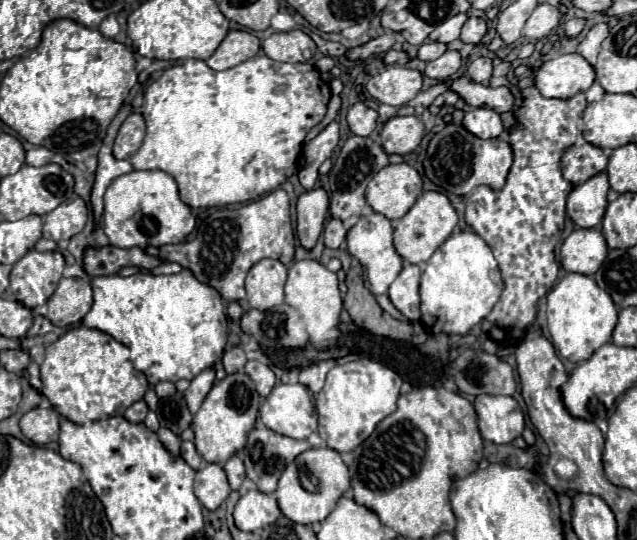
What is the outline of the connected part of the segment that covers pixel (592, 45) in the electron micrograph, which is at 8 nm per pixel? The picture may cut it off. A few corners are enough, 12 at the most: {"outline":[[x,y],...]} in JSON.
{"outline":[[607,23],[589,29],[577,53],[597,61],[601,43],[609,35]]}

